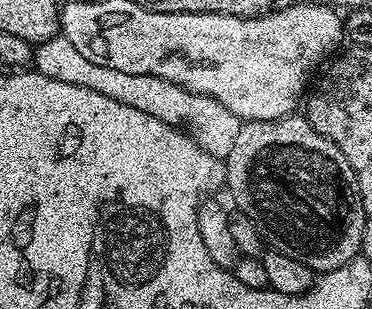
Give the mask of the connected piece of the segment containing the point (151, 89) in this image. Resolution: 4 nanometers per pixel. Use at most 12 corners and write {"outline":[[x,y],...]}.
{"outline":[[61,35],[36,46],[40,75],[189,133],[219,159],[242,118],[156,75],[88,63]]}

